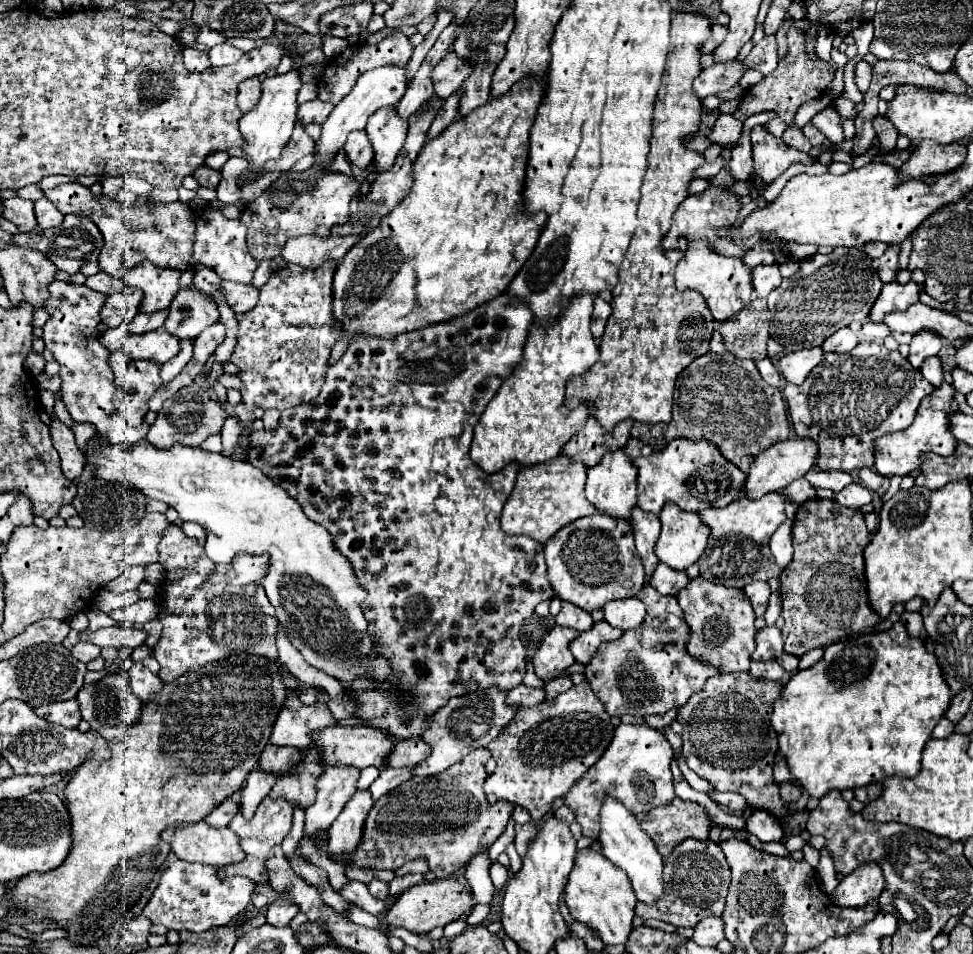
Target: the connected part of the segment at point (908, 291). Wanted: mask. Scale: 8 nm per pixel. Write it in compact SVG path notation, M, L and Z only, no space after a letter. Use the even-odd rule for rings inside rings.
M896 281L886 283L882 287L882 293L880 293L878 301L874 303L874 309L870 311L870 319L880 323L884 313L888 313L888 311L894 311L894 309L904 311L904 309L908 309L910 305L918 303L922 291L924 291L924 285L916 283L916 281L908 281L906 285L900 285Z

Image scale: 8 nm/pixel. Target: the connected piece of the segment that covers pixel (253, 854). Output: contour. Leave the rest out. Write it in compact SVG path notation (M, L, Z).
M266 797L252 819L246 819L242 815L242 811L238 811L234 815L234 819L230 821L230 829L242 839L242 849L246 851L246 859L242 863L236 863L236 865L228 865L228 867L222 867L220 869L220 875L246 875L246 877L252 877L256 883L266 883L266 857L272 849L272 845L278 845L282 843L282 839L290 833L292 829L292 807L286 799L278 797L278 799L272 799L272 797Z

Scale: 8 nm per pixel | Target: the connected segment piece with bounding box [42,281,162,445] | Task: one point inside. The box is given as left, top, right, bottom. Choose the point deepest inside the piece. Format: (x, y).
(89, 391)

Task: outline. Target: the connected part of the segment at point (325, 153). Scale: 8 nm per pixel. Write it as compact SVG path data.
M384 65L384 67L376 67L370 69L366 73L362 73L354 85L354 89L334 107L334 111L328 115L328 119L322 125L322 135L316 141L316 153L324 159L324 167L330 167L330 157L340 151L346 143L346 137L350 131L354 129L364 129L368 117L384 107L384 105L394 105L402 99L402 93L406 91L408 79L406 79L406 67L400 65Z

